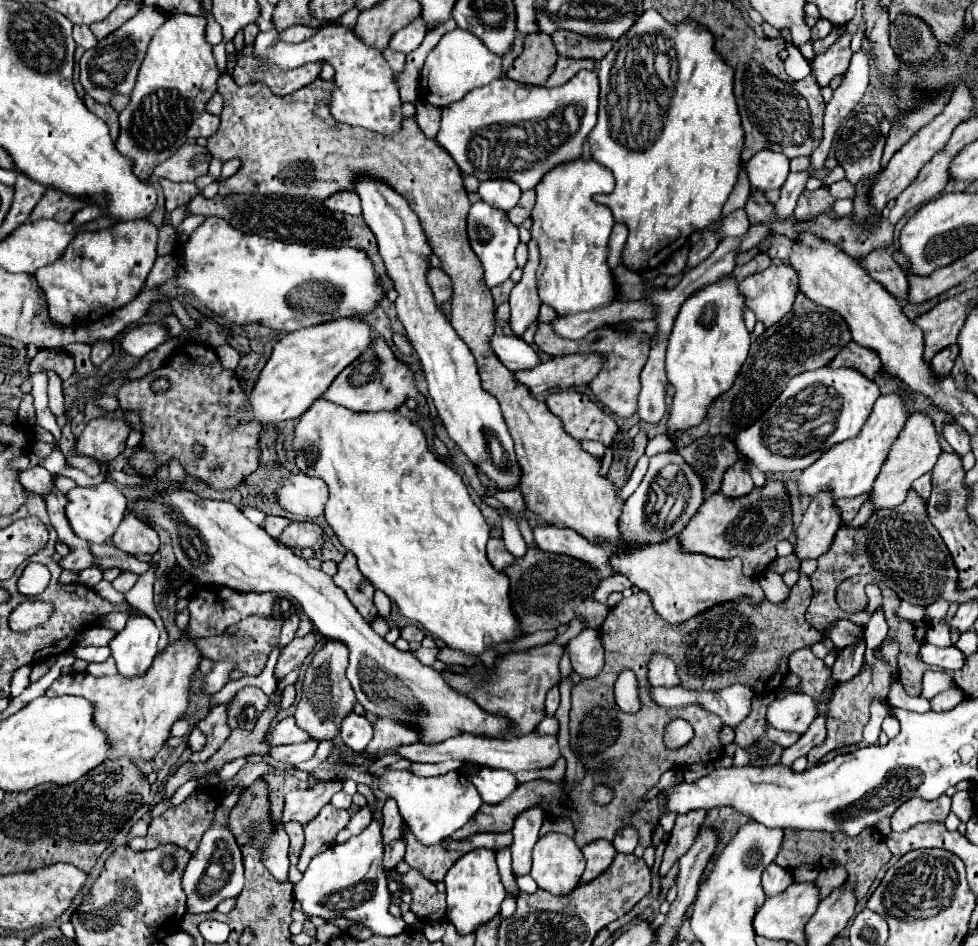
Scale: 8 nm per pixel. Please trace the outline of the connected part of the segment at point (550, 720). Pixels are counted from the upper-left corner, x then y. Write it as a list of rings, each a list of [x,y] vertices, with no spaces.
[[[545,716],[545,718],[537,724],[535,732],[539,732],[539,734],[551,734],[551,736],[557,736],[557,734],[559,734],[557,718],[555,718],[555,716]]]

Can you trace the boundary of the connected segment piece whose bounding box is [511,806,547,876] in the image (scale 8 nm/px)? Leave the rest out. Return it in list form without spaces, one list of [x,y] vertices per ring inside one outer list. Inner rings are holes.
[[[533,806],[525,812],[521,812],[515,820],[513,826],[513,844],[511,844],[511,854],[513,854],[513,874],[527,874],[531,870],[531,850],[539,838],[541,824],[545,822],[547,814],[541,806]]]

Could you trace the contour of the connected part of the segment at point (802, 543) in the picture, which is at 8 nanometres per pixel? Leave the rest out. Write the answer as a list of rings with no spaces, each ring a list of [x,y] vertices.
[[[829,490],[819,492],[809,508],[805,510],[803,522],[797,528],[797,544],[795,554],[805,558],[819,558],[825,554],[835,538],[837,528],[843,524],[841,510],[837,508],[837,502],[833,500],[833,494]]]

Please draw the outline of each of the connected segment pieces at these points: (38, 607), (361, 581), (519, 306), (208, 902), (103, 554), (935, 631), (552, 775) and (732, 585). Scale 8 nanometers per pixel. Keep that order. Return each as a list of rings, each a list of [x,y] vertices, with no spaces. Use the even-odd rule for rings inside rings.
[[[27,600],[23,604],[19,604],[11,618],[9,618],[9,626],[15,632],[25,632],[25,630],[33,630],[41,624],[47,622],[47,618],[51,616],[53,604],[49,602],[41,602],[41,600]]]
[[[347,552],[345,558],[339,562],[339,570],[333,576],[333,582],[345,590],[353,606],[361,612],[361,616],[365,616],[367,622],[371,622],[377,616],[373,603],[375,588],[369,584],[369,580],[365,580],[365,576],[361,576],[353,552]]]
[[[537,240],[529,242],[529,260],[523,268],[523,278],[515,284],[515,288],[511,290],[511,328],[515,332],[515,336],[523,336],[523,332],[537,320],[539,316],[539,308],[541,308],[541,300],[537,294],[537,272],[539,266],[539,248],[537,248]]]
[[[236,786],[234,790],[225,796],[225,800],[221,802],[219,810],[217,810],[217,816],[215,816],[215,822],[213,822],[213,828],[209,828],[205,834],[203,834],[203,840],[199,844],[199,848],[193,852],[191,860],[187,862],[185,866],[185,872],[183,872],[183,878],[181,878],[181,884],[183,884],[183,890],[187,894],[187,912],[193,912],[193,914],[199,914],[199,912],[211,912],[217,908],[217,904],[225,898],[237,898],[243,890],[243,882],[245,882],[245,876],[243,876],[243,860],[241,860],[241,852],[237,848],[237,842],[233,838],[233,834],[225,828],[225,820],[227,820],[227,814],[231,810],[231,804],[237,804],[240,795],[242,794],[244,788],[241,786]],[[209,864],[219,864],[223,868],[223,878],[225,878],[225,886],[221,890],[217,890],[213,896],[209,898],[203,898],[199,894],[199,880],[203,878],[205,870]]]
[[[91,544],[90,550],[93,550],[95,560],[102,571],[107,568],[121,568],[121,570],[129,570],[135,574],[145,574],[151,568],[149,562],[141,562],[109,544]]]
[[[939,622],[939,624],[931,626],[931,628],[929,628],[929,632],[927,632],[927,642],[929,642],[929,644],[933,644],[933,646],[941,646],[941,648],[951,646],[949,628],[947,628],[943,622]]]
[[[565,758],[557,760],[557,764],[553,768],[543,768],[543,770],[531,770],[531,772],[519,772],[517,780],[519,782],[527,782],[527,780],[535,780],[535,778],[543,778],[549,782],[559,782],[565,778]]]
[[[673,536],[657,544],[639,544],[639,546],[629,544],[629,548],[625,544],[625,550],[621,546],[621,550],[611,554],[609,560],[615,572],[627,576],[631,584],[637,586],[639,590],[649,592],[655,610],[665,620],[669,620],[669,624],[681,624],[689,620],[689,616],[695,616],[697,612],[703,612],[713,604],[735,600],[739,596],[751,596],[757,602],[763,600],[763,590],[757,578],[749,578],[743,574],[741,560],[737,558],[717,560],[713,556],[685,552],[681,548],[679,536]]]

